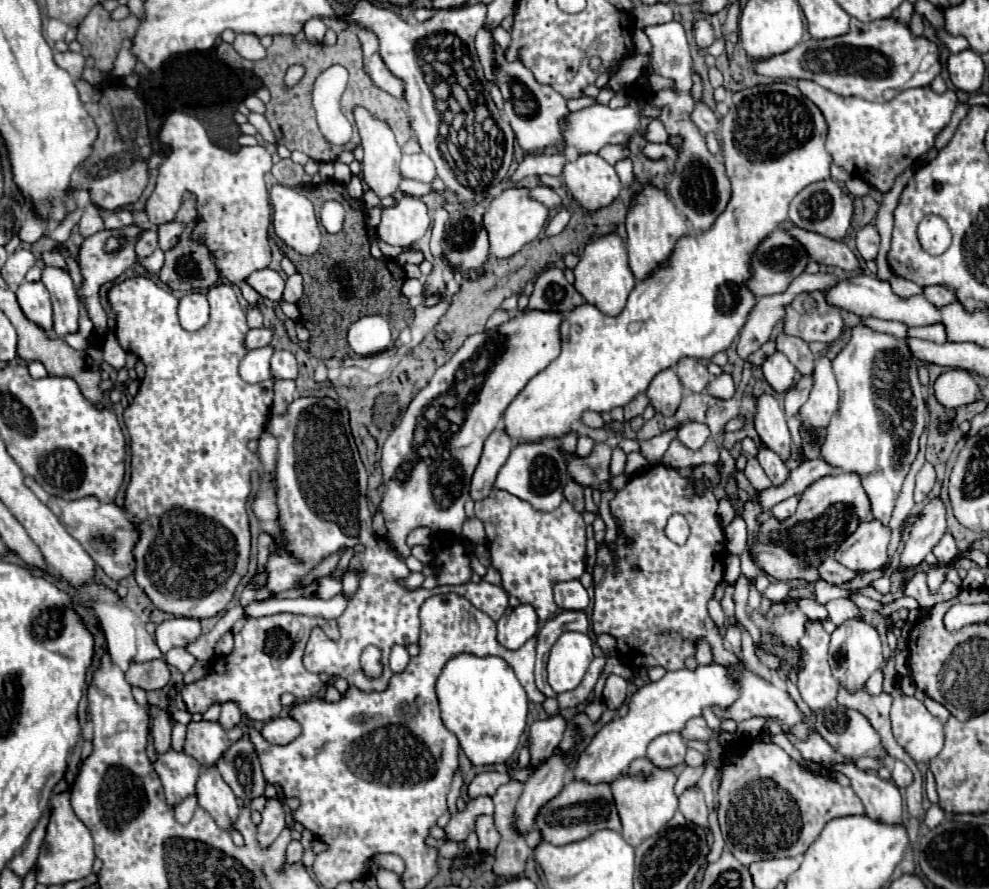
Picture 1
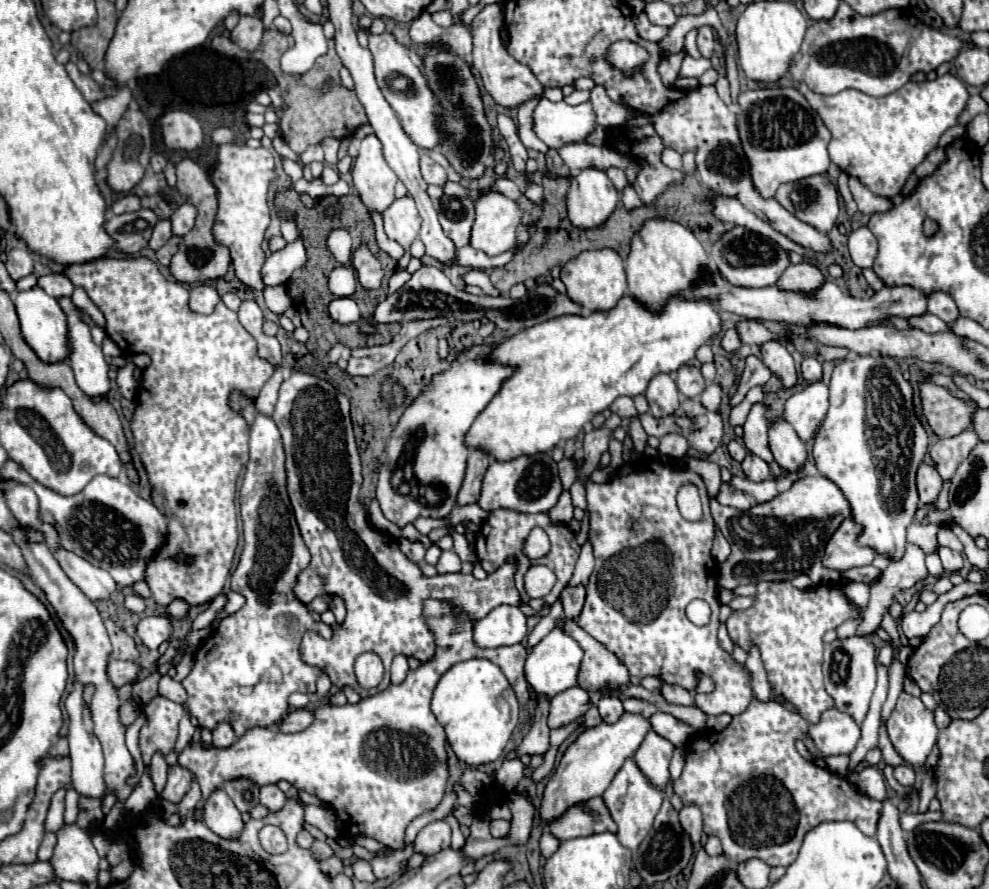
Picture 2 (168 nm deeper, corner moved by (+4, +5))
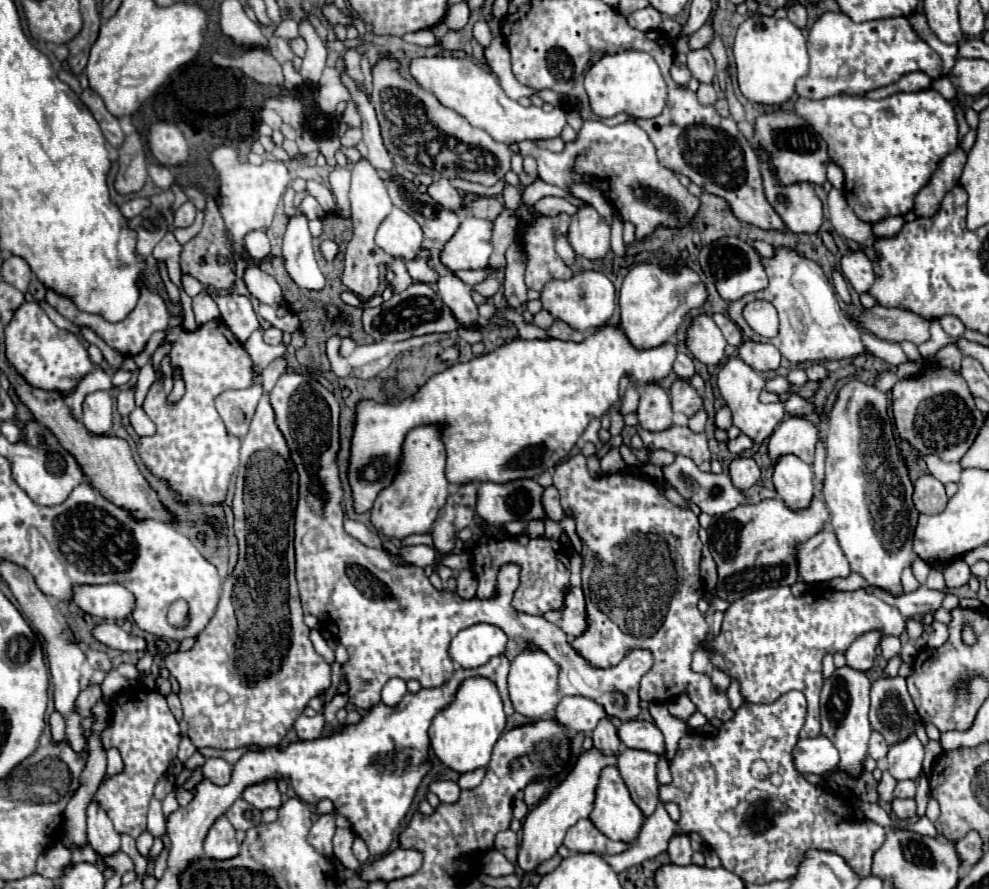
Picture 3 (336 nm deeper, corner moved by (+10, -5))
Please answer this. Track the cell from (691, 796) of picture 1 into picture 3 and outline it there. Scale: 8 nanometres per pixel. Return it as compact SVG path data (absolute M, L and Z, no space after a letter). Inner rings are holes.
M678 832L676 836L672 836L670 840L670 846L668 846L668 854L670 854L670 860L678 866L688 866L692 864L690 858L692 858L692 846L690 846L690 838L688 834L684 832Z

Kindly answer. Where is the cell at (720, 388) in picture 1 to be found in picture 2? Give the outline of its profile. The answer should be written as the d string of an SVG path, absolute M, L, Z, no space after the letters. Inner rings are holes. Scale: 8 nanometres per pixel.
M710 384L710 386L702 392L702 396L700 396L702 406L704 406L706 410L718 410L718 406L720 406L720 394L722 394L720 386L718 386L718 384Z

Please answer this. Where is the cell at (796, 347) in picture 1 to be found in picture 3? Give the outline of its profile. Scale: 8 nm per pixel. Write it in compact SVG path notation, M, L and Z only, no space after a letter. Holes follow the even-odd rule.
M714 314L712 320L718 324L718 328L722 330L724 338L726 338L726 342L728 342L730 346L736 346L736 348L738 348L738 346L742 344L742 332L740 332L740 328L738 328L730 318L726 318L726 316L722 316L722 314Z

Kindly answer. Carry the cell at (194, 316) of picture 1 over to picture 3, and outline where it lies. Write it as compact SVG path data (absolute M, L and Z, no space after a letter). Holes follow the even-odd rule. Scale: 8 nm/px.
M202 292L202 294L192 298L192 310L194 310L194 316L196 316L198 324L206 324L210 320L218 320L220 318L216 302L206 292Z

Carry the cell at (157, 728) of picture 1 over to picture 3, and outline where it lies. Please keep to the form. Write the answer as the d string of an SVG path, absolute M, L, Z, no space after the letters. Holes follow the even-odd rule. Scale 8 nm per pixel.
M152 800L148 806L148 832L152 832L152 836L162 836L166 832L160 800Z

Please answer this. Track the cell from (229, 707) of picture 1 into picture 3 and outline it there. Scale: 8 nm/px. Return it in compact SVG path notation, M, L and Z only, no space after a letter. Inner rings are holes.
M208 758L202 766L202 772L208 780L214 780L214 784L226 784L226 780L230 780L232 764L224 758Z

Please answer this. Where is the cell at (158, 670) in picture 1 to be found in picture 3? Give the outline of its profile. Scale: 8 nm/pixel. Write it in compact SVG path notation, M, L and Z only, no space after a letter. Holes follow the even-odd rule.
M90 684L90 686L88 686L86 690L82 690L80 696L78 696L78 710L88 714L90 708L92 708L98 700L102 700L102 686L100 686L100 684Z

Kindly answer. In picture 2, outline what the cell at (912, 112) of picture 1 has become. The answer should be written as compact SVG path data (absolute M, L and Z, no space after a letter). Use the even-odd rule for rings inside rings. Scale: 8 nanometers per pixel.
M944 74L938 76L936 80L926 80L926 82L908 82L900 90L882 98L868 96L860 90L842 90L832 96L822 96L812 92L806 84L800 84L798 90L804 94L810 106L824 120L826 128L832 132L832 142L828 144L830 160L848 176L856 176L870 192L884 198L894 198L900 194L914 168L938 146L940 136L950 126L958 124L958 118L964 112L966 102L970 98L964 82L960 82L954 74Z

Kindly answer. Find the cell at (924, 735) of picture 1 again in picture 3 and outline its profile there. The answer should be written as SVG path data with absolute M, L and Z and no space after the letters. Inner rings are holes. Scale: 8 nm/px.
M910 734L906 740L890 746L886 760L888 760L888 772L896 780L916 780L922 772L924 746L916 734Z

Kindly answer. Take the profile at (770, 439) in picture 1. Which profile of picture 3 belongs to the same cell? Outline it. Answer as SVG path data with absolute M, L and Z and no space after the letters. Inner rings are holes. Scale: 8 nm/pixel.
M782 454L774 462L774 474L772 482L776 486L778 496L790 506L790 508L806 508L814 496L812 488L812 466L802 462L794 454Z

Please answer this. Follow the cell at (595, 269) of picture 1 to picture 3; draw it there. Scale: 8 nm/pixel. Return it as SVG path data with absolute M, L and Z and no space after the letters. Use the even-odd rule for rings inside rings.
M582 270L582 272L574 274L568 280L550 280L544 286L540 300L542 300L542 306L554 318L566 320L566 324L570 324L572 328L578 328L580 332L584 332L588 328L600 328L610 320L610 316L616 308L616 290L614 290L614 284L608 280L606 274L596 272L596 270Z

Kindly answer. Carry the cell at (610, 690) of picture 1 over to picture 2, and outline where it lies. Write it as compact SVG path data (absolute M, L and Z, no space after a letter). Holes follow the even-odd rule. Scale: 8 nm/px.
M604 694L598 702L598 710L600 710L600 716L604 722L612 724L616 722L616 718L620 718L620 714L624 714L624 708L622 708L622 702L618 696L610 696L610 694Z

